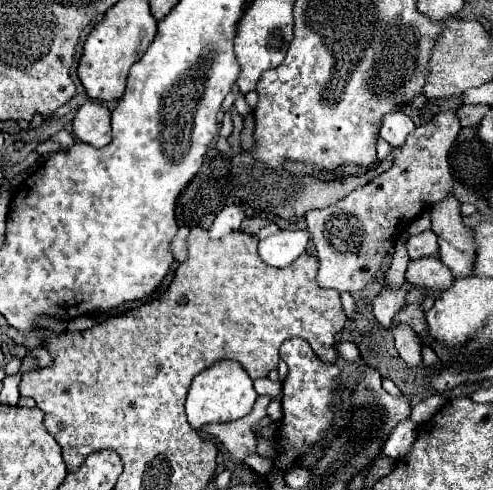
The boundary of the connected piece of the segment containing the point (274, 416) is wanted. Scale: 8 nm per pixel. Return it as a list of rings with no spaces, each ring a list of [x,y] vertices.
[[[282,395],[277,398],[272,398],[267,408],[267,415],[273,420],[274,423],[277,423],[282,418],[281,401]]]

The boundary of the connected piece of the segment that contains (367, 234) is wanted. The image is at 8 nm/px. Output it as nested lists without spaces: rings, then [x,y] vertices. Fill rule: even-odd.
[[[457,110],[439,112],[433,120],[407,136],[405,146],[397,150],[395,162],[385,174],[373,178],[337,204],[313,210],[305,216],[319,258],[317,284],[321,288],[357,292],[367,286],[379,272],[385,254],[397,242],[397,236],[407,230],[411,220],[429,210],[429,204],[447,196],[453,186],[447,156],[459,130]]]

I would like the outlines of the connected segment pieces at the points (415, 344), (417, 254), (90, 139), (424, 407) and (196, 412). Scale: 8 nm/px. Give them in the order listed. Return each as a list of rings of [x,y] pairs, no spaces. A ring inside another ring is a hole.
[[[397,324],[391,330],[399,356],[405,360],[409,368],[417,368],[421,364],[421,346],[423,346],[417,332],[407,324]]]
[[[425,230],[417,236],[411,236],[405,246],[407,246],[409,258],[423,258],[423,256],[433,256],[439,252],[437,236],[431,230]]]
[[[83,104],[73,118],[73,134],[91,146],[105,146],[111,142],[111,112],[97,104]]]
[[[433,394],[433,396],[429,396],[427,400],[419,402],[419,404],[413,408],[413,412],[411,412],[409,418],[415,420],[415,424],[423,424],[423,422],[427,422],[443,404],[445,404],[443,394]]]
[[[221,360],[195,376],[187,394],[185,410],[187,410],[189,424],[195,430],[201,430],[207,424],[221,424],[221,422],[231,422],[247,416],[255,404],[255,398],[257,398],[257,392],[245,368],[233,360]]]

